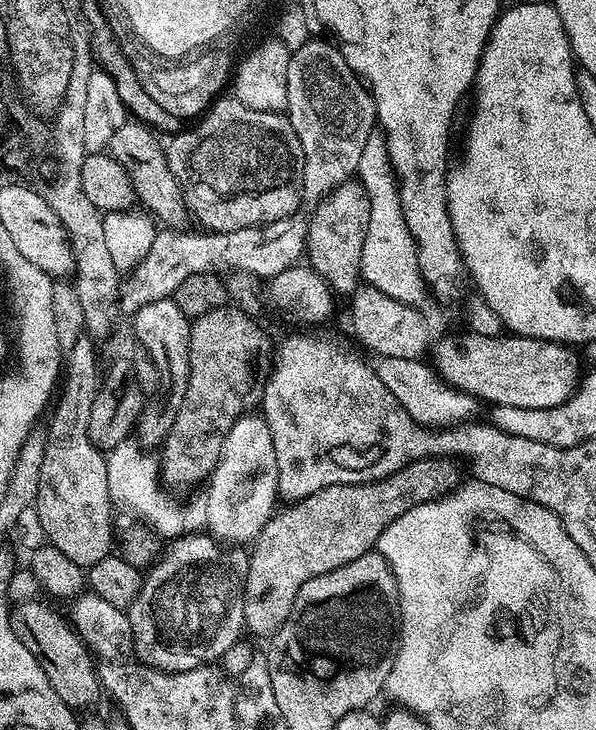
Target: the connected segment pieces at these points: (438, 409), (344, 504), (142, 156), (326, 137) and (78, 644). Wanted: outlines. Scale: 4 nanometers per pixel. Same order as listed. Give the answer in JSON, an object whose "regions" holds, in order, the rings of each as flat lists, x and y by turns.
{"regions":[[[379,357,373,368,383,385,415,421,425,426,448,426,469,419,478,402,475,397,440,383,435,371,421,359]],[[444,458,416,460,407,464,401,472,390,474,381,480,371,480,368,484,335,484,326,486,306,498,281,507,262,526,259,536,251,545,252,557,248,560,248,569,242,572,242,595,244,598,244,626,256,636,271,638,286,622,290,610,294,606,294,598,298,598,298,590,306,586,312,578,330,574,362,554,375,549,378,538,394,518,406,514,414,506,427,500,435,500,437,496,453,491,461,483,460,472,455,463]],[[125,122,115,133,110,145,110,155,123,163,127,168,128,176,132,180,133,190,136,192,136,199,142,205,145,204,147,211,165,229,168,230,184,230,189,227,188,216,190,217,190,205,186,199,186,192,183,187,174,179,171,172,168,171,168,157,165,149,156,145,158,139,157,133,149,128,146,124,139,122]],[[331,39,328,40,308,40,297,52,295,49,288,57,288,106,286,115,302,142,304,191,308,194,313,192,316,198,357,175,362,150,366,150,367,138,378,124,376,99,372,97,365,81,348,65,348,59,344,57,343,51]],[[24,600,17,608,15,605,11,609,12,629,21,642,40,657,45,667,44,673,50,678,50,684,64,704,73,710,79,710,86,704,94,703,96,695,101,695,98,668,92,653,85,648,83,640,72,627,69,617,65,613,63,616,62,613,55,612,47,604,49,601,44,600]]]}

